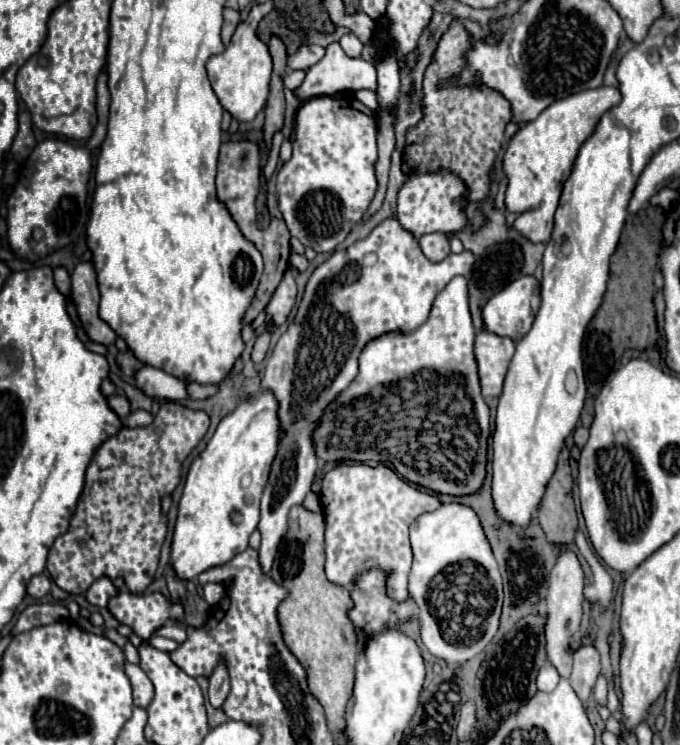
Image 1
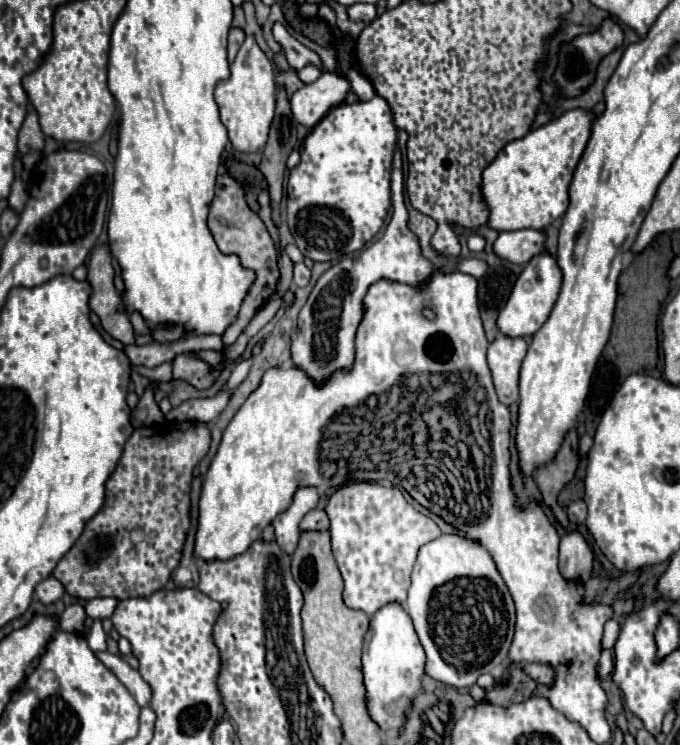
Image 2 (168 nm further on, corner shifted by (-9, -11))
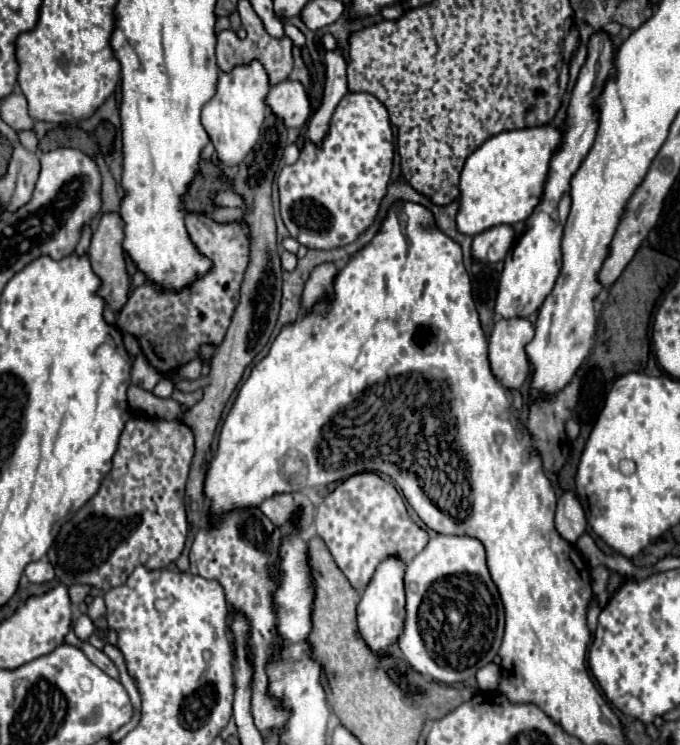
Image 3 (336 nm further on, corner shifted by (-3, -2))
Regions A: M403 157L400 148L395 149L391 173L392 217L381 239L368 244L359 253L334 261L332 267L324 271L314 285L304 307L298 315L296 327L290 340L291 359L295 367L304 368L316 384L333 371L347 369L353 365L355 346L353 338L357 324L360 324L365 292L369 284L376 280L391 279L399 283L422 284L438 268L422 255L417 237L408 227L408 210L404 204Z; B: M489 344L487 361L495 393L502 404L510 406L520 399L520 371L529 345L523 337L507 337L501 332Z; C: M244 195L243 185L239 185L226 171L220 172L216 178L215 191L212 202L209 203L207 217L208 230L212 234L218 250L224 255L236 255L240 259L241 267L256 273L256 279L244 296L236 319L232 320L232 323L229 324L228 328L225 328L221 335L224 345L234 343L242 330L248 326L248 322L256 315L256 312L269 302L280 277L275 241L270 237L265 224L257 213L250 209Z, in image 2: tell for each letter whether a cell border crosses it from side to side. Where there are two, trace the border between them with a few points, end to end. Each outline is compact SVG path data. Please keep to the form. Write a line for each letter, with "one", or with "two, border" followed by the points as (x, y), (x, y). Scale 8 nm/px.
A: one
B: one
C: one

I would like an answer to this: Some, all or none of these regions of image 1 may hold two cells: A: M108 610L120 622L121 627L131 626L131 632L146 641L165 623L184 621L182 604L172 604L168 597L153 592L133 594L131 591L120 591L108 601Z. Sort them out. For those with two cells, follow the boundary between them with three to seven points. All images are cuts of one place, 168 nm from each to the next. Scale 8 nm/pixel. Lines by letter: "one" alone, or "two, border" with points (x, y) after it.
A: one

